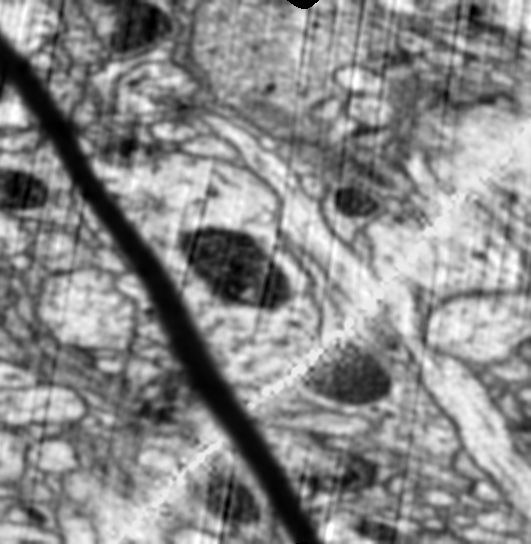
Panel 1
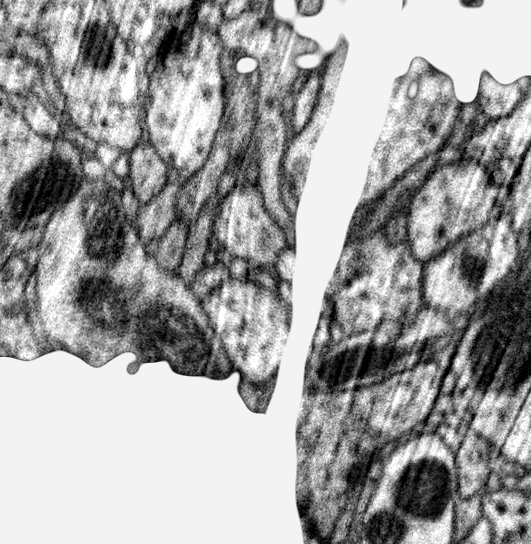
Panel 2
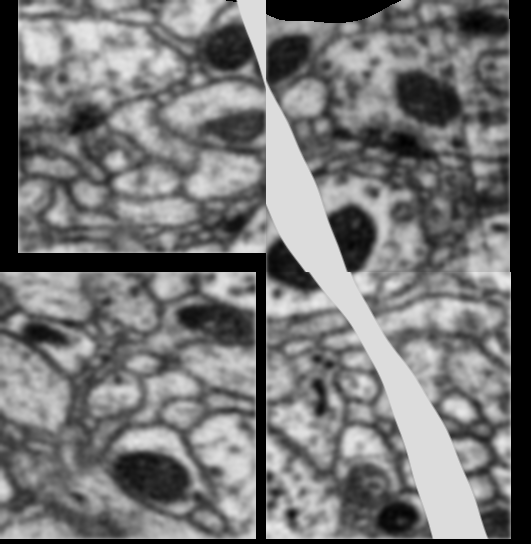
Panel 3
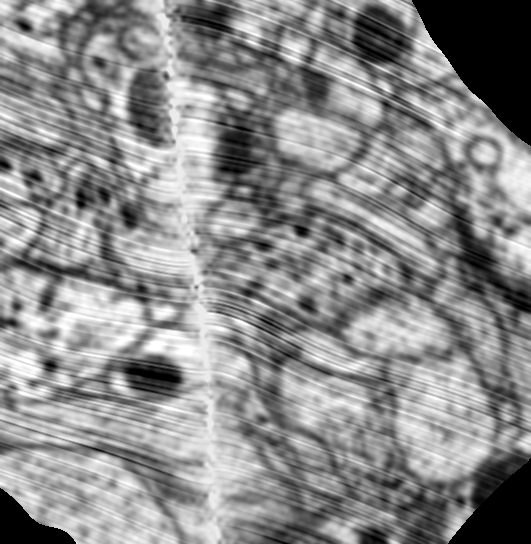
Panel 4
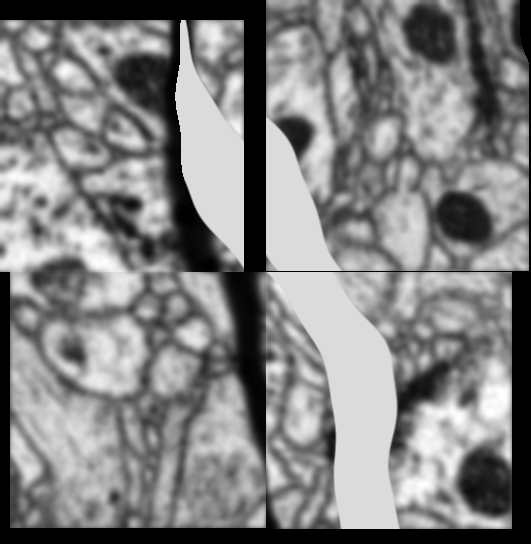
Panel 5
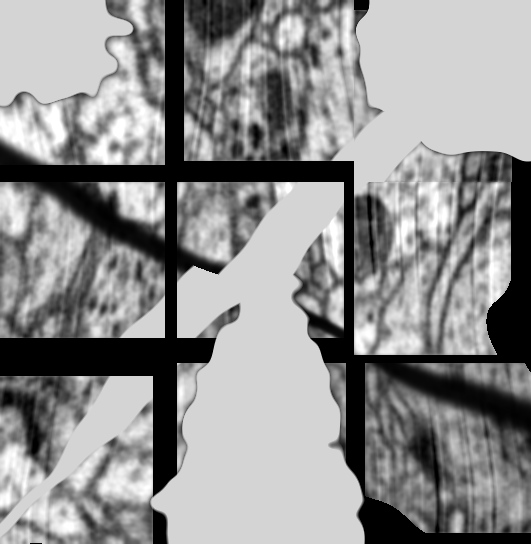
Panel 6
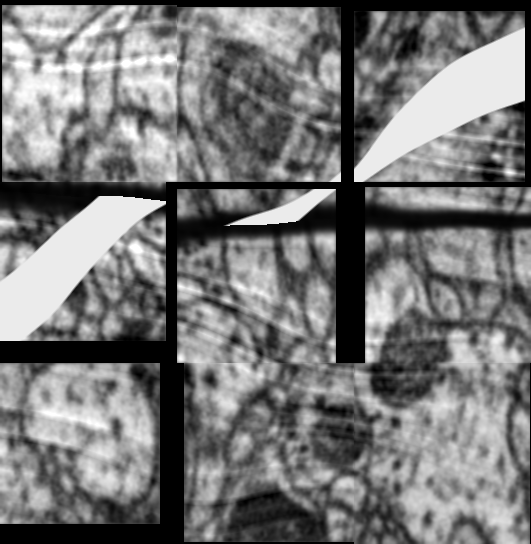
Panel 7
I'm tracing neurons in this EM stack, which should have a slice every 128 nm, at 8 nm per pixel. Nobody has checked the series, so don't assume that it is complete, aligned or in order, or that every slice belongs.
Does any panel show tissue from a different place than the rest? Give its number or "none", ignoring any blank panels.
1

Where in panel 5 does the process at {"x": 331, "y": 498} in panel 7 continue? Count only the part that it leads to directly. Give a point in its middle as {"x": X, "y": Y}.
{"x": 78, "y": 150}

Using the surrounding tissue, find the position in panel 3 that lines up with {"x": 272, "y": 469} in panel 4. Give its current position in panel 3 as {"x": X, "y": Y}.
{"x": 3, "y": 447}

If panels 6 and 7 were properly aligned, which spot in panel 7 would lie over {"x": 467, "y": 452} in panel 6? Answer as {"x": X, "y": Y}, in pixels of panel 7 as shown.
{"x": 450, "y": 153}

